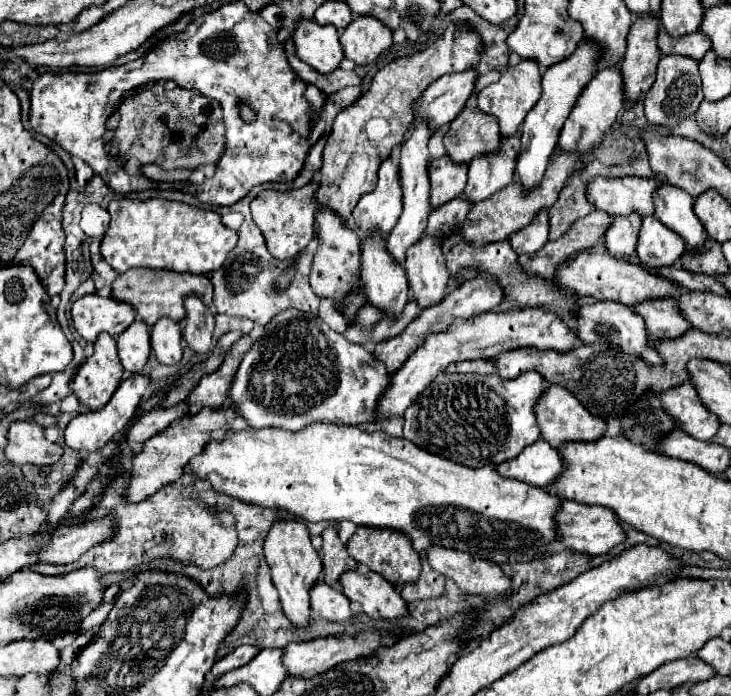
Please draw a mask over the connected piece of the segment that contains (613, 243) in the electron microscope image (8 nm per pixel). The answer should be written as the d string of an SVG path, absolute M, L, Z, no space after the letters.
M630 213L626 217L616 217L606 231L606 249L614 257L632 255L638 241L638 231L642 225L642 217L638 213Z

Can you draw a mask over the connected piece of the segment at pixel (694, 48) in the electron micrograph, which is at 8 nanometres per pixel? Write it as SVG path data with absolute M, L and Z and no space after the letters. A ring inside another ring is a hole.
M660 27L658 47L660 47L662 55L686 55L686 57L700 61L704 57L704 53L712 47L712 43L708 41L708 37L700 29L692 35L684 35L680 39L674 39L664 31L664 27Z

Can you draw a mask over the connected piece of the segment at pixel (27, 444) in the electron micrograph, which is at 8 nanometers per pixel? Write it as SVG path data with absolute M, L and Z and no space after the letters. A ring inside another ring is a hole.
M16 421L10 425L6 457L16 465L54 465L62 457L64 449L58 443L50 443L44 437L44 427L38 423Z

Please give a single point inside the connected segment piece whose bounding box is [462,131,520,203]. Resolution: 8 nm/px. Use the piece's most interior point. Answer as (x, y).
(488, 173)

